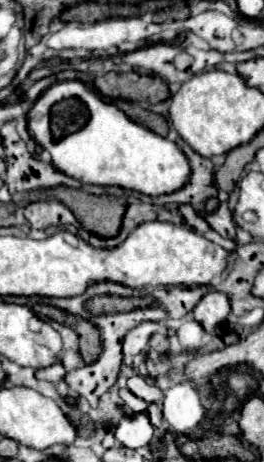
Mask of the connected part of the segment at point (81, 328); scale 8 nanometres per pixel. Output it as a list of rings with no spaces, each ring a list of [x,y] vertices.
[[[65,313],[65,325],[71,325],[77,335],[79,335],[79,343],[81,343],[81,355],[85,363],[93,363],[97,361],[97,357],[101,355],[103,347],[101,347],[101,331],[89,323],[87,319],[81,319],[77,315],[69,315]]]

